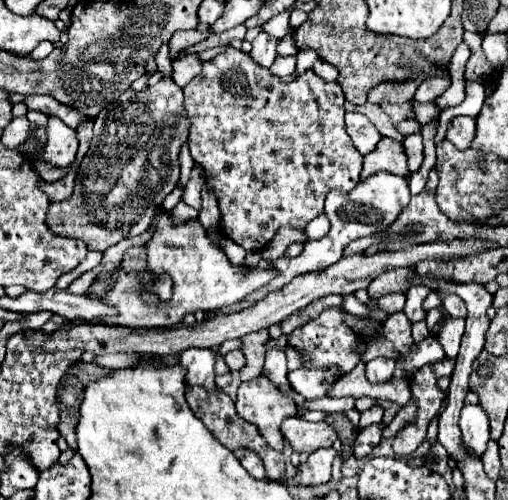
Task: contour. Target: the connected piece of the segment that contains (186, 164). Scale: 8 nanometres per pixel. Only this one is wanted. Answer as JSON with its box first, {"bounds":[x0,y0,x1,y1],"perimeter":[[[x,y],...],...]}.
{"bounds":[179,146,195,188],"perimeter":[[[183,146],[183,150],[181,150],[181,158],[179,158],[179,160],[181,160],[181,178],[179,178],[179,188],[185,188],[187,182],[189,182],[189,176],[191,176],[191,168],[193,168],[193,164],[195,164],[195,160],[191,158],[187,146]]]}

